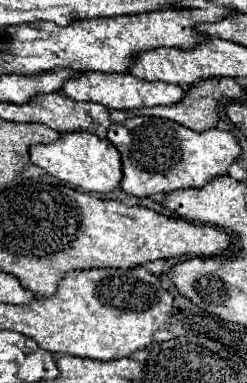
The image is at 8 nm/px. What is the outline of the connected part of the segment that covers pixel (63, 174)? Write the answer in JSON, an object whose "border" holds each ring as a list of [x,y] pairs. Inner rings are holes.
{"border":[[[88,131],[60,133],[60,137],[56,141],[36,143],[28,149],[28,153],[30,153],[30,161],[34,165],[42,167],[52,177],[58,177],[60,181],[70,183],[82,191],[108,193],[112,189],[116,189],[122,179],[118,149],[108,139],[100,139],[98,135],[88,133]]]}

